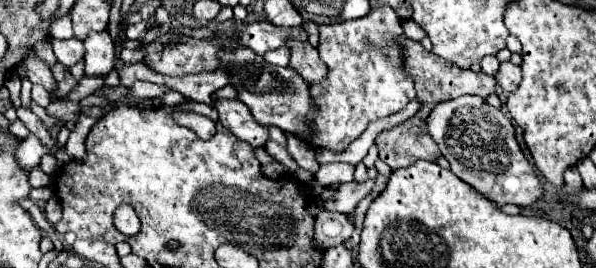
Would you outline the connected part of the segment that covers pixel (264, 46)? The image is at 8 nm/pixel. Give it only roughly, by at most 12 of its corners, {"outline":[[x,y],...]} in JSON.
{"outline":[[255,22],[241,30],[241,44],[263,56],[281,48],[291,36],[307,42],[297,28]]}

